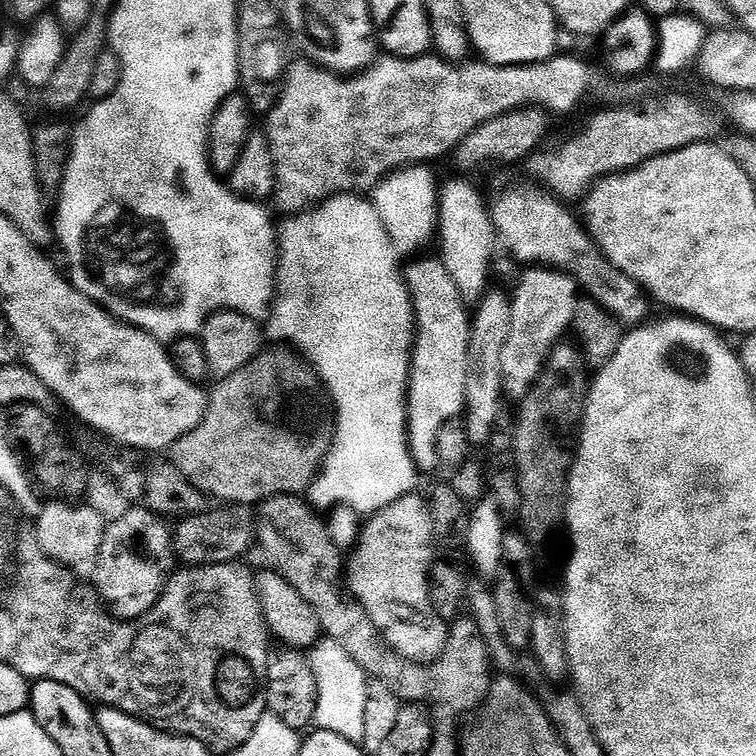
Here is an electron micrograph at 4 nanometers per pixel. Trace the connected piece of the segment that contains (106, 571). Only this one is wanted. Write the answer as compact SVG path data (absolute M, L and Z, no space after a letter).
M128 506L117 520L107 521L96 555L94 587L111 615L135 620L146 615L159 600L174 563L173 533L164 524L167 523L147 506Z

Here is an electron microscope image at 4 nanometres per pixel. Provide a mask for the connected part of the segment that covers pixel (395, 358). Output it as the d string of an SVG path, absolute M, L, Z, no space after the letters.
M335 194L329 196L327 199L319 201L315 206L308 208L307 210L300 211L298 213L289 215L288 220L284 225L279 225L278 228L278 259L274 264L274 292L275 299L273 299L270 311L267 313L266 321L268 320L268 328L266 324L266 336L272 342L283 342L285 345L291 346L295 351L299 352L313 368L316 369L316 373L320 376L320 381L324 383L324 389L328 392L330 397L330 403L335 412L334 420L334 431L332 434L332 443L329 444L327 452L324 453L322 457L322 463L320 466L320 471L316 473L310 487L307 489L306 496L310 501L311 507L316 510L331 509L333 506L338 504L346 504L349 508L353 508L358 513L361 514L371 514L377 512L378 509L383 508L389 500L395 500L398 496L405 496L413 491L412 488L416 484L416 476L418 477L418 469L416 463L412 461L412 451L408 448L408 372L412 369L412 350L414 347L414 341L416 338L416 312L412 309L412 296L408 292L408 281L406 279L405 273L402 271L402 264L400 268L400 262L402 262L401 257L397 255L394 246L391 244L390 234L386 232L386 227L383 226L382 221L378 216L378 212L375 210L375 206L371 199L365 198L360 194Z

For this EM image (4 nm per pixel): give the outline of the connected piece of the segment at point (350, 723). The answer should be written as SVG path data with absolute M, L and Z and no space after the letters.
M327 638L321 639L311 649L310 663L316 675L315 727L347 740L363 741L369 677L360 669L358 662L354 662L354 658L345 657L342 645Z

